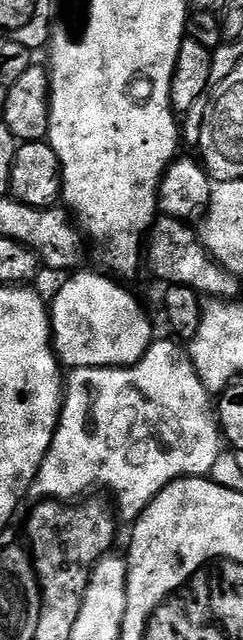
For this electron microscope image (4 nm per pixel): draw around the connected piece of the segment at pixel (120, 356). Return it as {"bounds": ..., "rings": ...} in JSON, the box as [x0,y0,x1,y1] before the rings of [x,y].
{"bounds":[50,271,152,370],"rings":[[[76,271],[50,301],[56,356],[69,370],[136,365],[151,347],[152,321],[140,301],[115,276]]]}

